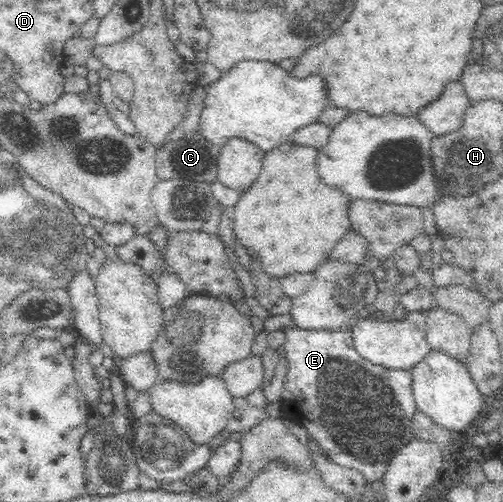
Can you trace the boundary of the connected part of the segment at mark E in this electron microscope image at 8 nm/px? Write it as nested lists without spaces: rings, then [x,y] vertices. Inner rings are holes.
[[[284,327],[283,352],[288,360],[282,377],[281,409],[303,424],[326,458],[336,464],[363,472],[372,482],[383,477],[393,454],[413,436],[413,417],[417,403],[412,388],[411,370],[388,369],[362,357],[354,347],[353,332],[341,328]]]

